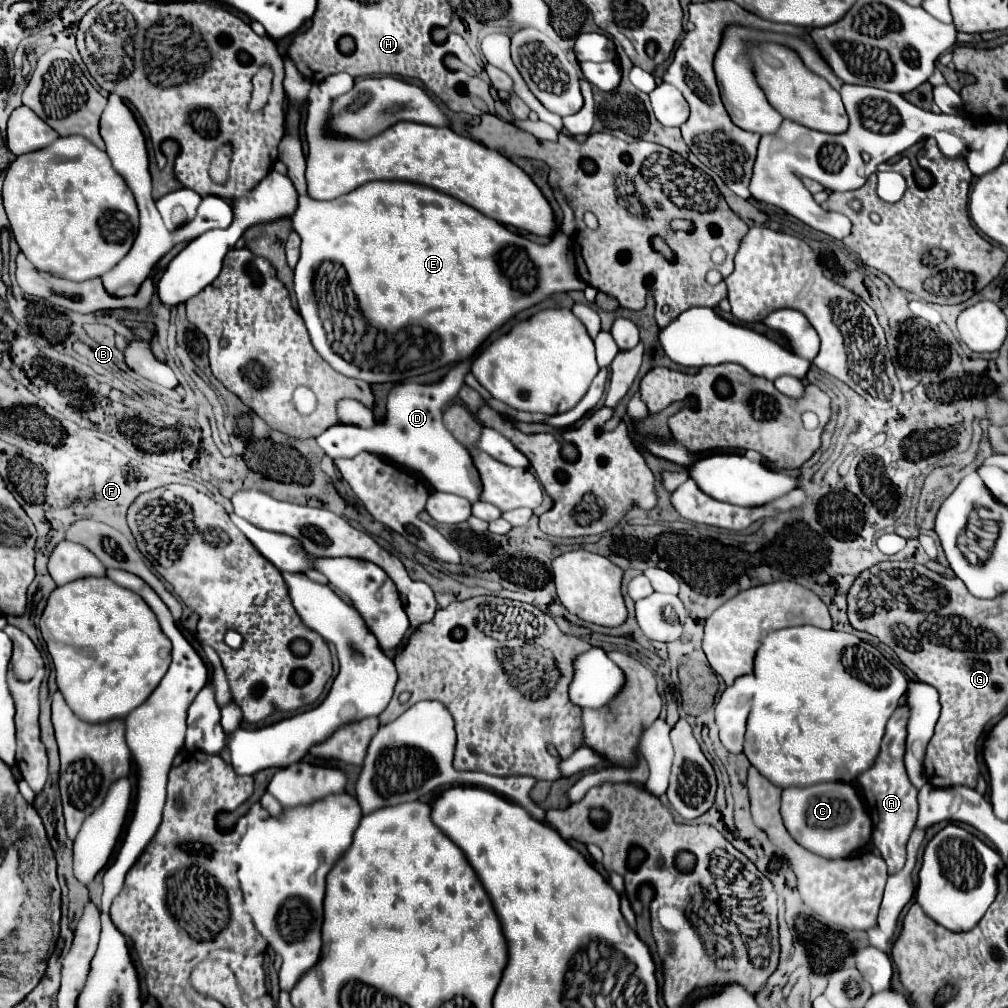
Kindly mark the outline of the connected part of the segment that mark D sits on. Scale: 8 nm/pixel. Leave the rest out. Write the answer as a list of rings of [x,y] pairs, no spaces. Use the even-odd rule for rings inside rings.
[[[457,363],[439,383],[421,385],[421,383],[399,383],[391,389],[387,397],[387,417],[383,423],[373,429],[361,429],[351,425],[333,425],[325,433],[317,437],[317,445],[331,457],[355,457],[361,451],[377,453],[385,459],[391,459],[397,465],[413,469],[421,473],[435,491],[453,493],[469,499],[471,503],[479,501],[483,491],[479,473],[473,465],[471,453],[465,445],[461,445],[443,425],[443,407],[449,405],[457,397],[457,391],[465,383],[463,377],[469,371],[471,363]]]

